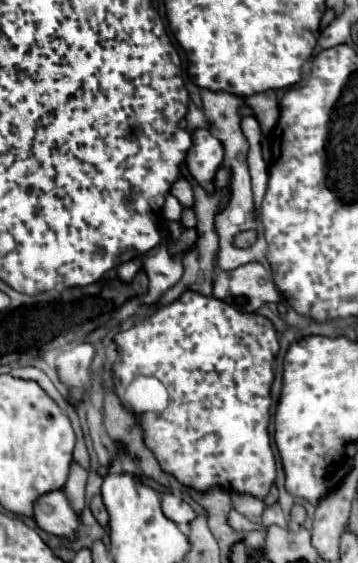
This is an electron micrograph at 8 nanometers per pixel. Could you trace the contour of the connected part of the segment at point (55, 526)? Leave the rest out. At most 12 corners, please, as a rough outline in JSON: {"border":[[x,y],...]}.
{"border":[[62,491],[34,501],[42,531],[74,539],[78,515]]}

